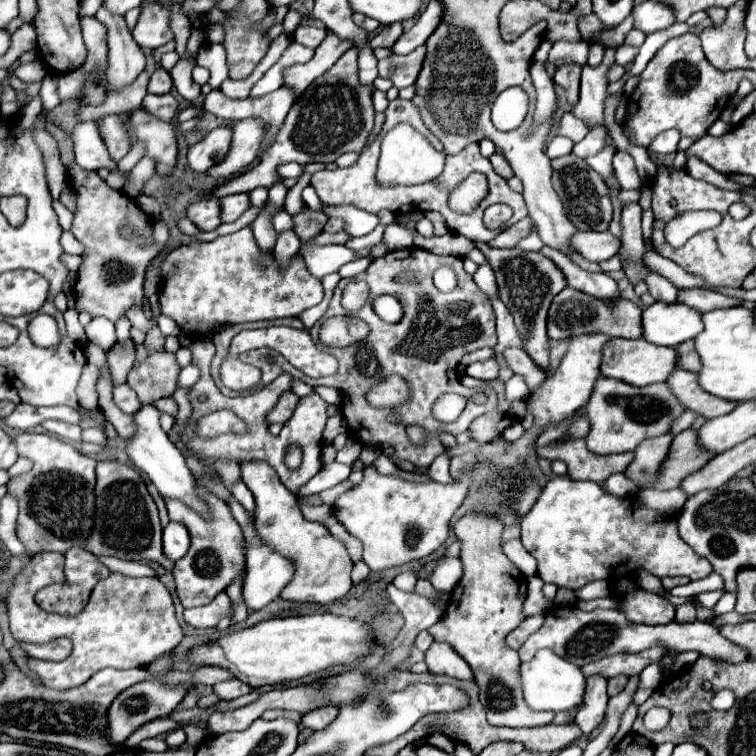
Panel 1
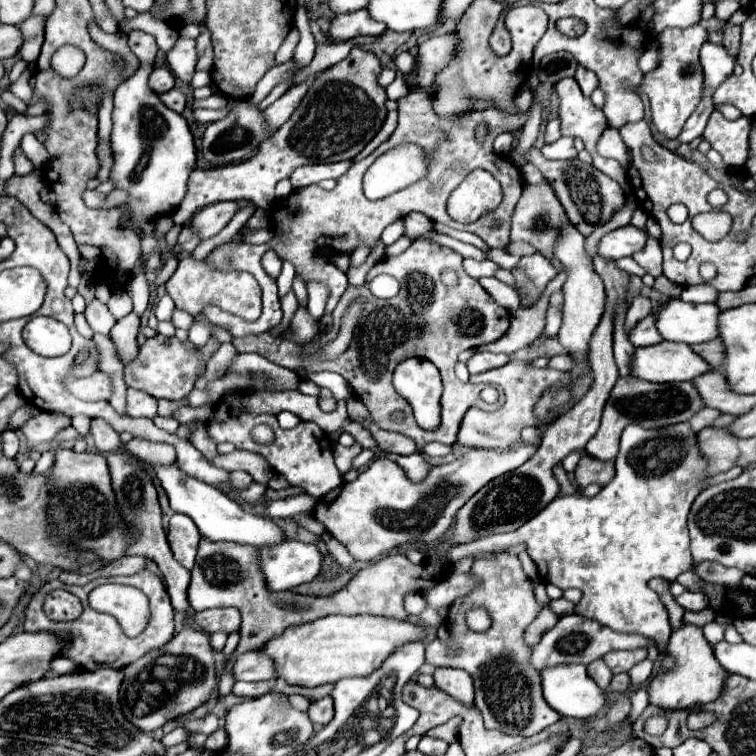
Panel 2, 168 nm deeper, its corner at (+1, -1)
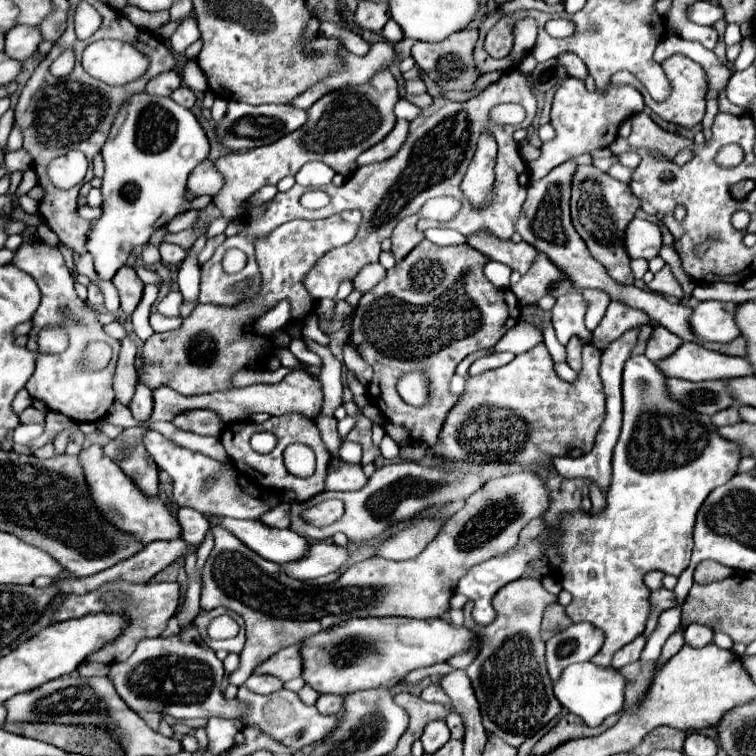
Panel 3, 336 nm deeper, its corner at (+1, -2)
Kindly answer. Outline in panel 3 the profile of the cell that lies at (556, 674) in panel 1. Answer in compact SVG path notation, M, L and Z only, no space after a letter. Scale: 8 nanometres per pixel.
M593 662L583 664L571 664L563 670L561 678L553 682L555 698L561 702L563 708L567 708L571 714L579 716L589 726L599 726L607 716L621 712L623 708L623 686L625 680L619 676L613 668L599 668Z

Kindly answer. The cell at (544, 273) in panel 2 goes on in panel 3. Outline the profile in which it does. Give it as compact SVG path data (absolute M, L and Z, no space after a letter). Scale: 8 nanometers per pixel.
M485 232L469 236L467 240L469 240L469 246L487 258L497 260L497 262L517 270L519 274L527 274L537 256L537 250L531 248L531 244L527 244L527 242L515 244L511 240L491 240L491 236L487 236Z

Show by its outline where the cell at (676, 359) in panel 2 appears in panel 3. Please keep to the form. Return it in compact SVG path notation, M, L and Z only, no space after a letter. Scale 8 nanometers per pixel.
M683 342L671 356L655 362L655 366L667 378L683 378L692 382L754 375L745 358L723 356L695 342Z

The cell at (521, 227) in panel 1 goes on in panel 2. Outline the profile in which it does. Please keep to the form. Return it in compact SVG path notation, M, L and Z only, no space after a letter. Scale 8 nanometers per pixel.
M543 179L543 183L537 185L525 185L523 195L513 211L511 217L511 241L527 241L529 245L537 247L537 251L541 255L545 255L545 259L553 259L553 247L555 247L555 239L557 237L557 229L563 227L563 223L567 221L565 217L565 209L563 205L557 201L557 195L553 191L553 187Z

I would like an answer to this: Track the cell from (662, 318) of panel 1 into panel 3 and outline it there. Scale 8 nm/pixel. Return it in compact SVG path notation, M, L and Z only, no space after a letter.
M699 302L689 318L697 343L731 342L737 338L739 328L735 324L735 308L737 306L731 302Z

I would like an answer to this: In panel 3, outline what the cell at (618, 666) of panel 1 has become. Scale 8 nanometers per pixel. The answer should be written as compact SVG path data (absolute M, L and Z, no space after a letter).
M637 636L631 644L623 646L615 656L613 656L613 668L619 670L621 666L625 664L631 664L631 662L637 662L639 656L641 656L641 650L645 646L645 638L643 636Z

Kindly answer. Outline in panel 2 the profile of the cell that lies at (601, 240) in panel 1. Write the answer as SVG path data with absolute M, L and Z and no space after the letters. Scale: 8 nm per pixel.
M629 223L629 225L623 225L623 227L607 233L601 239L597 253L607 259L629 257L629 255L635 255L637 251L641 251L645 247L645 241L647 241L647 233Z

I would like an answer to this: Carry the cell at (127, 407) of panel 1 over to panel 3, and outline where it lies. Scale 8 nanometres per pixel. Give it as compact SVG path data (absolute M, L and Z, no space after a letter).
M139 384L139 386L135 388L135 396L133 396L131 404L129 404L129 410L133 412L133 416L135 416L137 420L149 420L151 408L153 408L151 396L153 396L153 392L151 392L147 386Z

